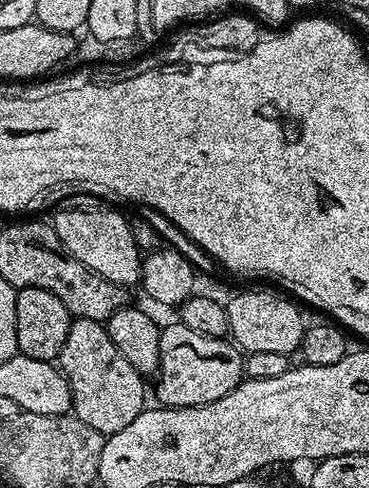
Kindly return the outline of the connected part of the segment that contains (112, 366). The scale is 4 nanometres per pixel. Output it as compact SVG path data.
M75 318L66 335L66 343L62 347L58 358L58 368L68 380L70 395L72 396L71 412L82 423L94 427L94 431L111 435L122 431L122 427L127 427L129 423L134 423L138 415L146 408L144 401L144 381L145 378L134 367L130 367L130 362L126 360L126 355L114 347L114 339L110 339L107 328L101 322L94 319Z

